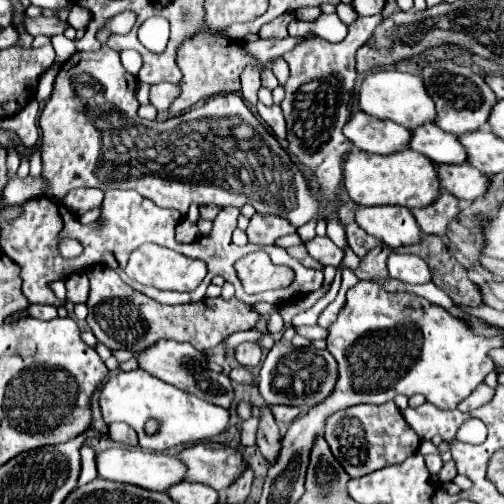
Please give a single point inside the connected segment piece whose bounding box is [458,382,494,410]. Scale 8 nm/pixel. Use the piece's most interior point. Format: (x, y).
(482, 393)

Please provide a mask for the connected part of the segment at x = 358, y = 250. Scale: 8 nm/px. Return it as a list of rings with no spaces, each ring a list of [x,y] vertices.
[[[348,224],[348,226],[344,226],[344,230],[346,230],[346,236],[348,236],[348,240],[350,240],[350,248],[352,248],[352,252],[358,254],[358,256],[364,256],[370,248],[382,246],[380,240],[368,236],[358,224]]]

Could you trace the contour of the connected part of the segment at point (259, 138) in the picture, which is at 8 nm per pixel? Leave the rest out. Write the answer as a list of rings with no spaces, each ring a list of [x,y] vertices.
[[[102,46],[98,52],[76,52],[56,76],[52,96],[40,112],[42,128],[42,176],[48,180],[48,192],[52,200],[62,200],[62,196],[72,188],[126,188],[136,190],[142,196],[154,200],[158,206],[174,208],[186,216],[188,206],[194,204],[216,204],[216,206],[236,206],[252,204],[256,212],[284,216],[292,226],[302,226],[312,220],[320,202],[316,194],[308,188],[308,182],[300,170],[292,164],[288,152],[280,148],[278,140],[258,122],[258,118],[248,110],[242,96],[236,92],[210,98],[200,108],[184,112],[178,118],[166,122],[142,120],[136,110],[136,80],[130,92],[126,70],[120,62],[118,52]]]

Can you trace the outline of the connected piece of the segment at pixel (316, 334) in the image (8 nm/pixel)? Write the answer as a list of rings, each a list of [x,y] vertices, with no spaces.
[[[296,326],[294,328],[296,330],[296,334],[300,334],[300,336],[304,336],[304,338],[308,338],[308,340],[324,340],[326,338],[326,330],[322,328],[322,326]]]

